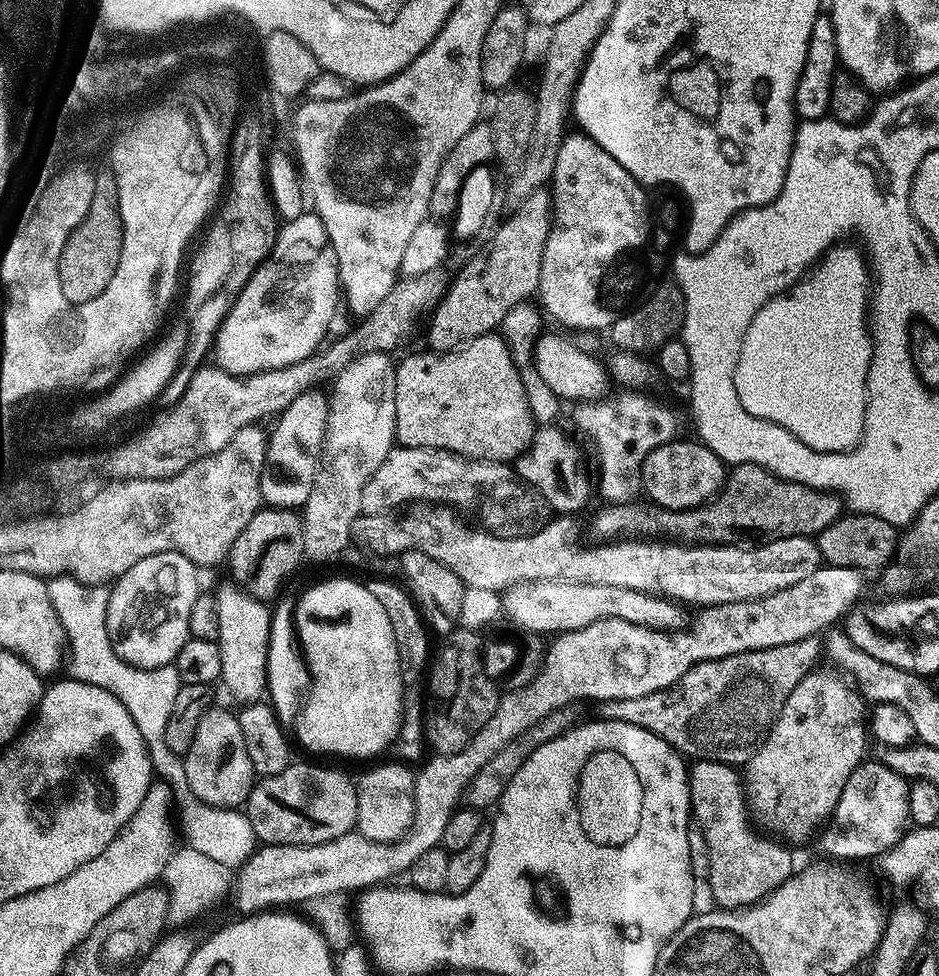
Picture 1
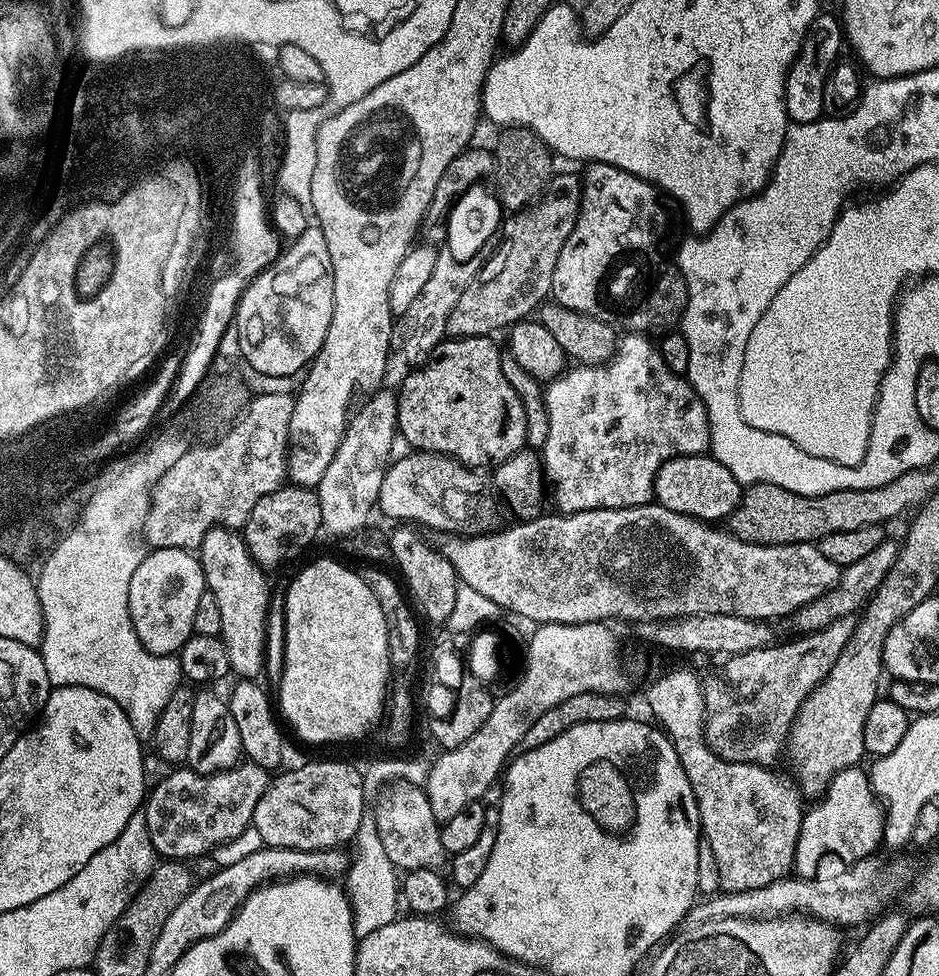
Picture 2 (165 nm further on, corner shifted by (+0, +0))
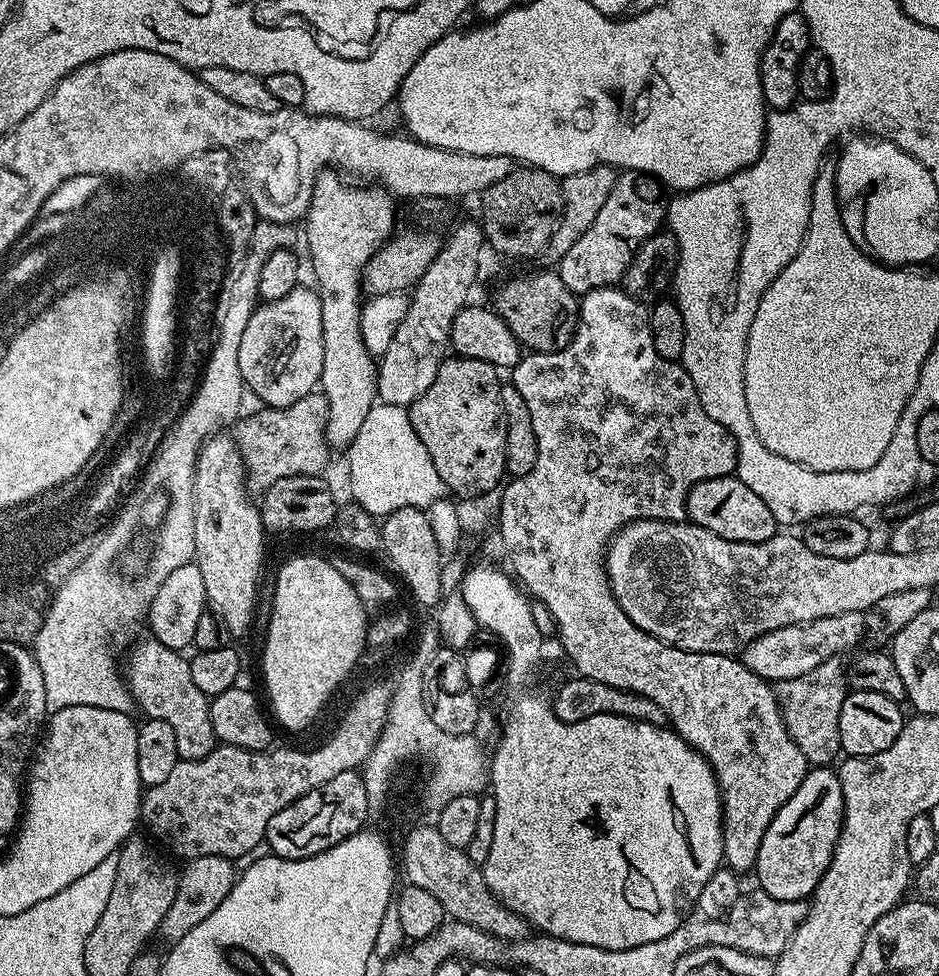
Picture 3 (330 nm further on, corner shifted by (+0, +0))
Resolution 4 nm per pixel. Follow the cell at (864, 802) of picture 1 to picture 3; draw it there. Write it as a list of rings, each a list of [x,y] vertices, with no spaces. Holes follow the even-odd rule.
[[[828,766],[809,767],[802,786],[774,814],[774,822],[770,822],[766,838],[762,838],[754,869],[759,891],[779,900],[808,900],[830,866],[843,825],[844,798],[839,775]]]

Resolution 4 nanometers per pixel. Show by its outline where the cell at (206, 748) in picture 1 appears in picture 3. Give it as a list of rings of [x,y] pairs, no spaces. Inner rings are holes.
[[[147,638],[128,656],[128,668],[126,664],[126,683],[132,691],[132,698],[136,702],[137,709],[149,720],[161,720],[174,729],[174,739],[178,741],[178,754],[181,760],[197,760],[206,758],[218,747],[218,741],[214,734],[214,726],[210,722],[210,710],[208,709],[210,697],[198,690],[194,677],[190,675],[190,666],[177,649],[162,646],[155,638]]]

